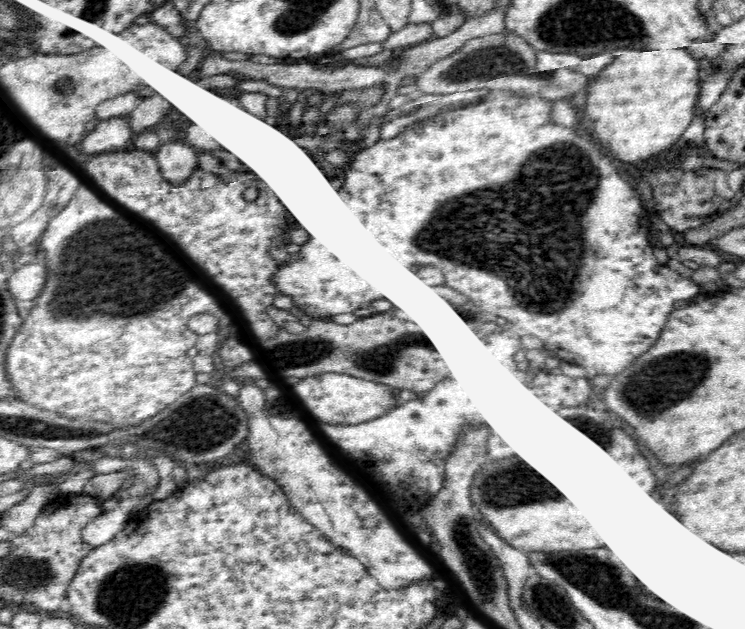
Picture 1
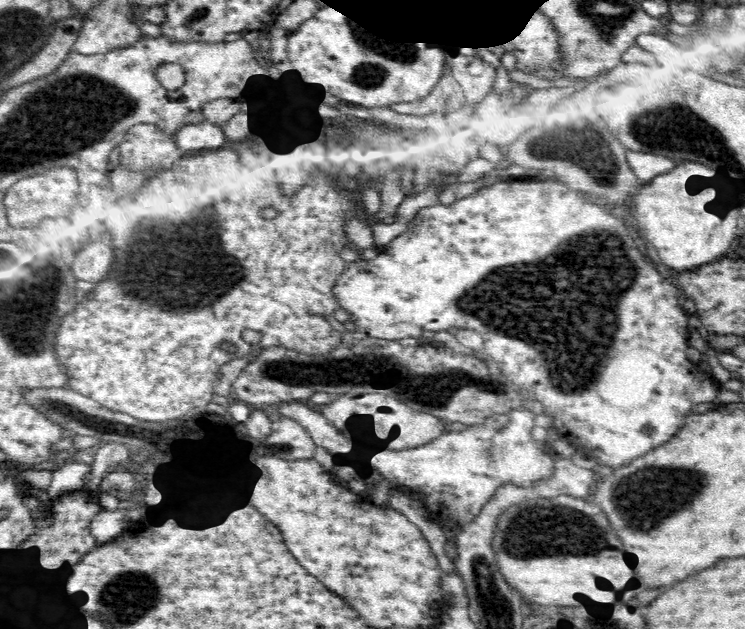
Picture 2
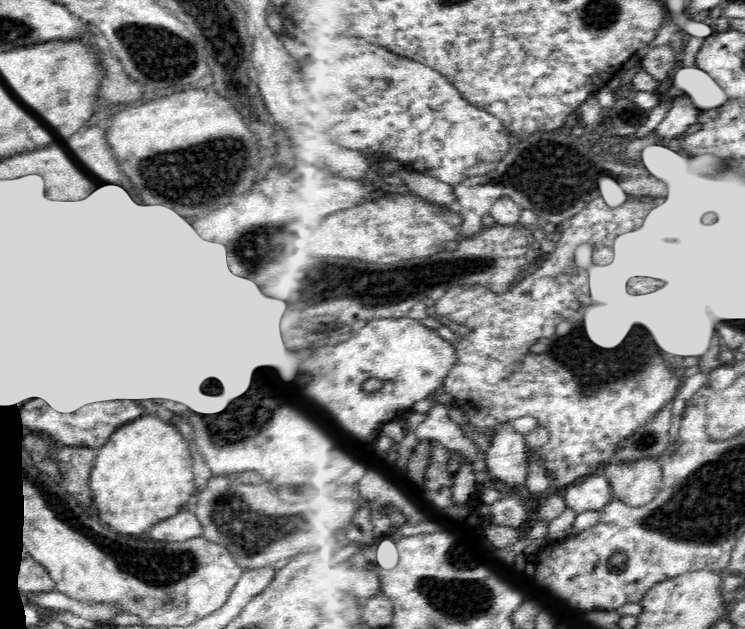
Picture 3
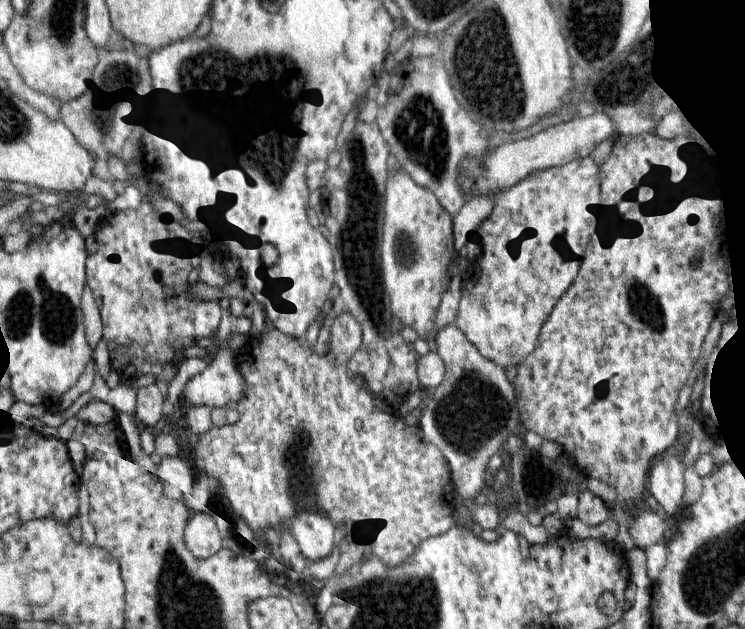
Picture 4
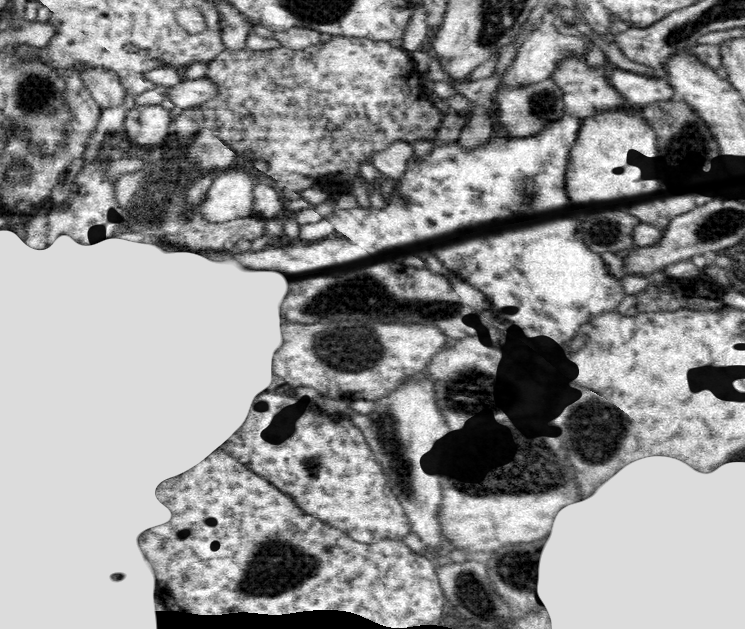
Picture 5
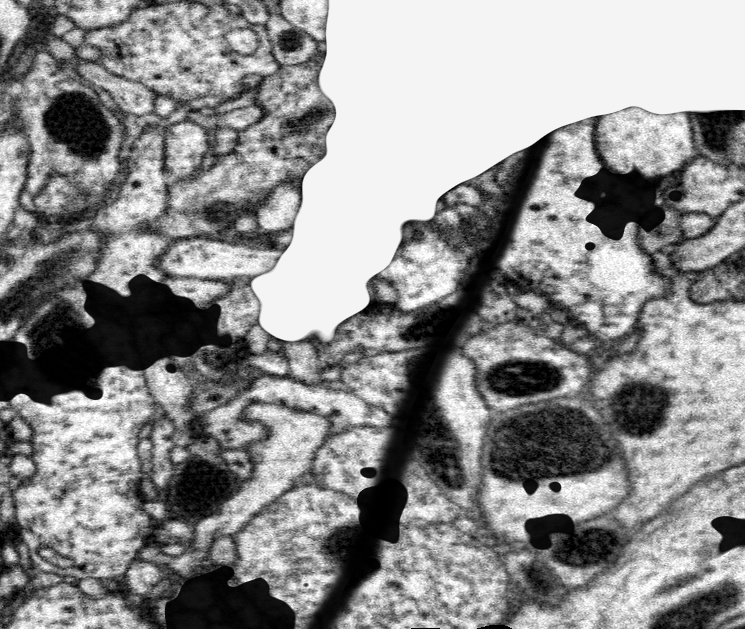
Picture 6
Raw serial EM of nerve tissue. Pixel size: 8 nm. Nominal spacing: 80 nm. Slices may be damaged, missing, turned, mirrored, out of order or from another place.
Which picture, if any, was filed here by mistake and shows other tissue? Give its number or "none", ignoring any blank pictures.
none

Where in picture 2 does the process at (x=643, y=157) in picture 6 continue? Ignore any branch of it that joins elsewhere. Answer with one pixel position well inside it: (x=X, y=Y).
(x=691, y=214)

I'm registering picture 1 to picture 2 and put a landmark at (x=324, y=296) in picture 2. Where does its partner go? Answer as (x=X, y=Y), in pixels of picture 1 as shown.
(x=251, y=292)

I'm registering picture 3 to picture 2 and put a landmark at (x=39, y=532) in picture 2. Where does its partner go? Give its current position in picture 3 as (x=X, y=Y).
(x=702, y=60)

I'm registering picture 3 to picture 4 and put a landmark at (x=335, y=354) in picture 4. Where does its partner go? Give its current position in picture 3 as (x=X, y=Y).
(x=485, y=313)

